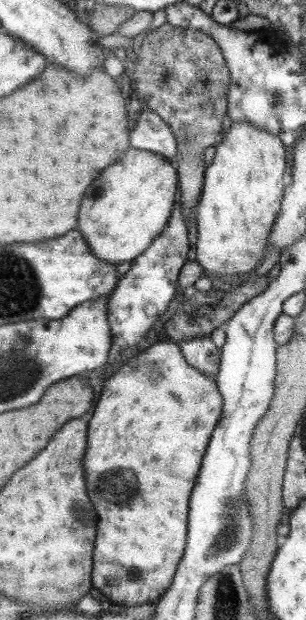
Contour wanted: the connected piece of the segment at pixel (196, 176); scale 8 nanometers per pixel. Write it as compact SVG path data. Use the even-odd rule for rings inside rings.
M166 22L152 31L142 40L139 49L139 64L134 67L133 91L144 107L155 113L170 128L175 137L177 155L175 166L180 172L180 208L187 221L191 209L196 207L203 190L204 152L217 144L222 136L222 121L226 115L226 91L229 72L217 44L202 31L192 28L171 26Z

